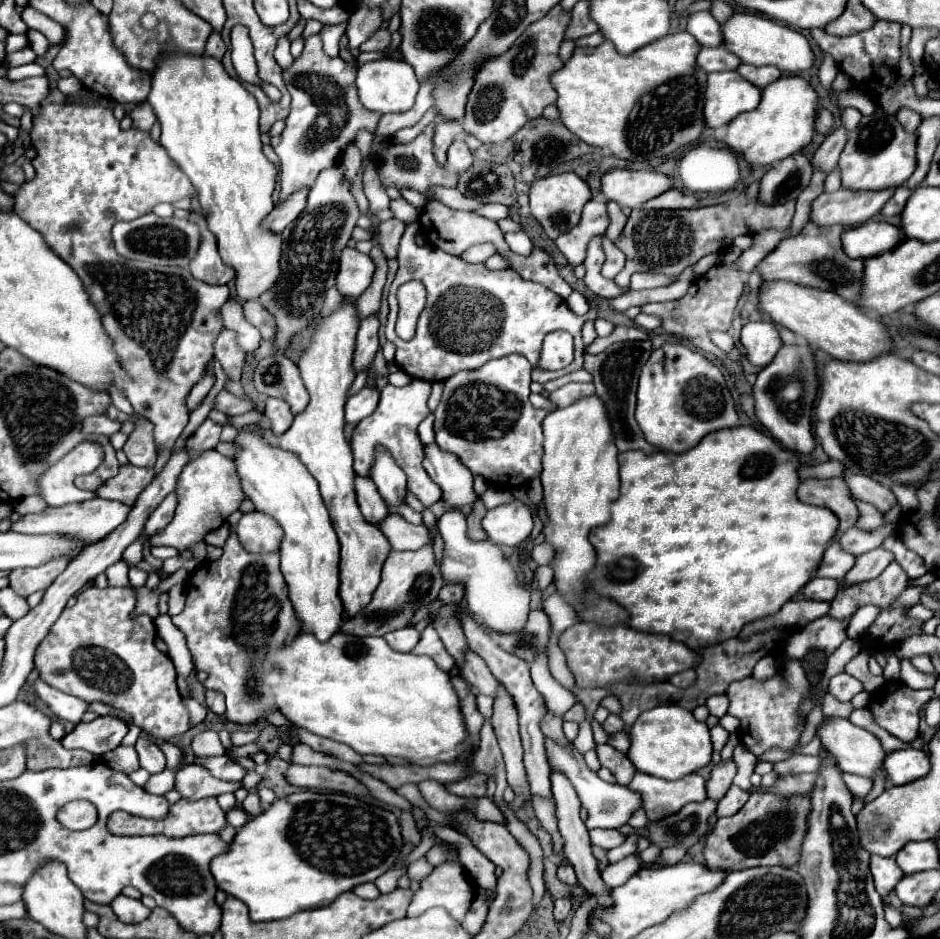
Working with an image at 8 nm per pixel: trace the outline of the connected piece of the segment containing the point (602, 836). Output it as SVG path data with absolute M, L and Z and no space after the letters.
M591 829L589 835L591 835L593 845L599 845L607 851L619 847L627 839L627 835L623 835L621 831L615 831L615 829Z

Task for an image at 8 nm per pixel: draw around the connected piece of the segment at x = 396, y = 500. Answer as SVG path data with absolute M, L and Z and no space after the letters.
M377 449L371 479L389 507L401 507L407 495L407 477L385 449Z

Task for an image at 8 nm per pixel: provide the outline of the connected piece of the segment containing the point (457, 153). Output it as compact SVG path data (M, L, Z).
M455 141L451 147L449 147L449 153L447 153L447 163L445 167L451 171L451 173L465 173L473 163L473 155L469 151L469 147L463 143L463 141Z

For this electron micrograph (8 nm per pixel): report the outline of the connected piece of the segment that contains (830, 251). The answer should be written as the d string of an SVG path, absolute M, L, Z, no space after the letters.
M809 221L803 231L795 237L783 239L757 267L763 281L791 281L803 287L813 287L813 289L823 289L823 291L833 291L841 295L847 301L855 301L861 289L861 271L863 271L863 261L861 259L851 259L843 253L841 249L841 235L843 227L833 225L833 227L819 227L813 221Z

